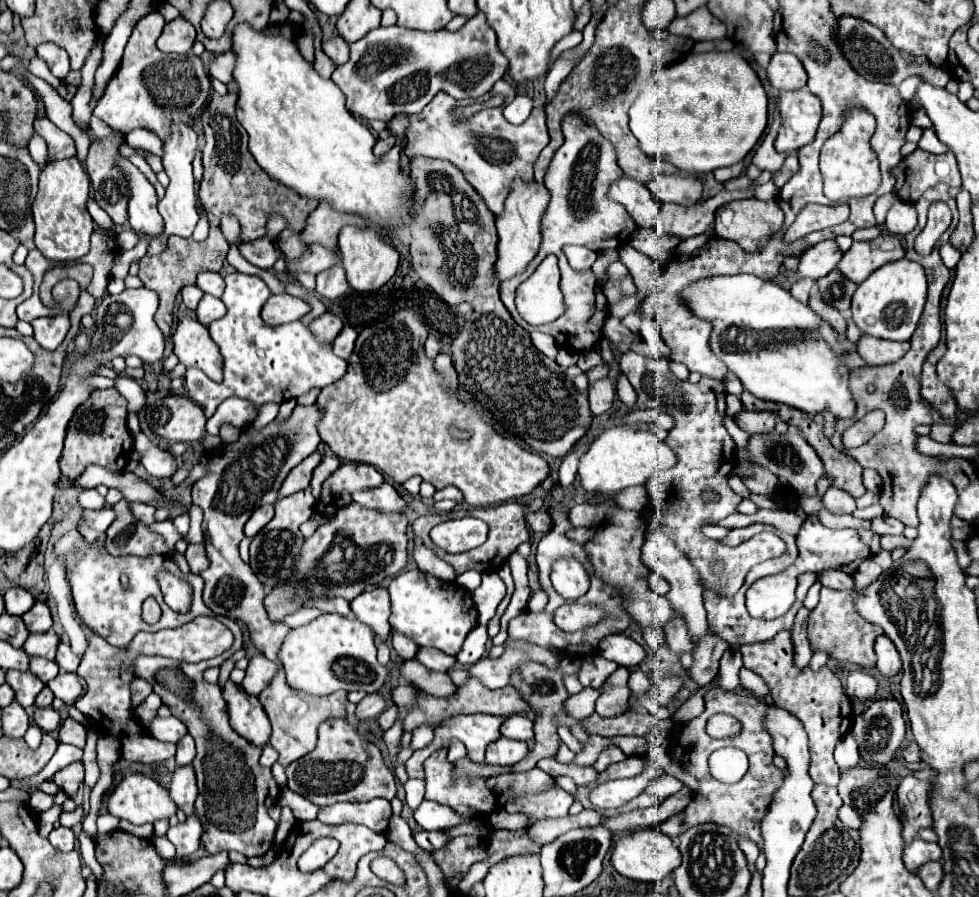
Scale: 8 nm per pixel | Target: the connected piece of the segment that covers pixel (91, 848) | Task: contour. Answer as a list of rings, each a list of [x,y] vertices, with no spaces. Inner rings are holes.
[[[83,831],[78,838],[80,842],[80,853],[83,857],[83,862],[85,865],[92,870],[92,873],[96,878],[100,878],[100,874],[103,874],[102,866],[98,863],[95,857],[95,844],[91,838],[86,836]]]

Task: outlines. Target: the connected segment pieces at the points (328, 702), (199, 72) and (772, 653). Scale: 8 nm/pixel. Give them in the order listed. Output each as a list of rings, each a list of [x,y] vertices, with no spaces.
[[[280,670],[274,680],[270,682],[270,686],[258,696],[258,700],[262,702],[270,722],[272,722],[272,736],[270,736],[270,746],[280,754],[278,762],[282,766],[292,764],[294,760],[306,756],[308,752],[312,752],[316,748],[316,732],[318,726],[328,720],[328,718],[336,718],[336,716],[346,716],[344,710],[344,702],[346,702],[346,692],[334,692],[330,696],[312,696],[300,690],[294,690],[288,686],[284,670]]]
[[[152,12],[138,20],[134,32],[126,44],[120,68],[106,86],[104,96],[94,108],[94,116],[104,120],[110,128],[130,132],[134,128],[150,128],[162,140],[170,132],[170,122],[192,122],[192,118],[204,108],[210,98],[210,78],[206,68],[182,68],[164,66],[168,58],[156,48],[156,40],[162,34],[164,18],[160,12]]]
[[[778,632],[772,640],[766,640],[764,644],[746,644],[740,648],[744,656],[744,666],[752,672],[756,672],[770,688],[770,698],[776,706],[786,708],[792,712],[806,728],[808,740],[810,740],[810,778],[814,784],[826,784],[836,786],[840,778],[840,768],[834,762],[834,748],[840,738],[844,738],[850,732],[852,726],[852,704],[848,696],[844,694],[844,688],[838,680],[838,676],[824,666],[820,672],[812,672],[810,668],[798,670],[794,666],[794,652],[792,652],[792,638],[790,632]]]

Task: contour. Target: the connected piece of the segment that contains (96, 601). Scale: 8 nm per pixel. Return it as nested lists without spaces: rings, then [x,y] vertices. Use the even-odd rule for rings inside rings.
[[[72,530],[68,534],[64,534],[56,544],[54,544],[54,556],[60,558],[60,552],[74,552],[80,550],[82,558],[68,568],[66,566],[66,578],[70,582],[72,588],[72,602],[76,606],[76,614],[82,618],[82,622],[92,628],[92,632],[96,632],[98,636],[102,636],[108,644],[126,650],[128,644],[132,642],[132,638],[136,636],[136,632],[144,630],[144,628],[172,628],[172,626],[180,626],[186,624],[188,620],[194,620],[196,616],[208,616],[208,606],[202,602],[202,590],[204,590],[204,582],[198,574],[182,574],[180,568],[176,566],[176,562],[168,556],[160,556],[160,554],[152,554],[146,558],[138,558],[138,556],[110,556],[106,552],[104,546],[94,546],[88,544],[82,534],[78,530]],[[168,570],[184,580],[188,580],[194,588],[194,600],[192,600],[192,608],[188,614],[176,614],[174,610],[170,610],[162,598],[160,586],[156,582],[156,574]],[[120,574],[126,574],[130,578],[130,588],[124,590],[120,586]],[[152,596],[156,598],[156,602],[162,608],[162,618],[156,624],[146,624],[142,620],[142,602]]]

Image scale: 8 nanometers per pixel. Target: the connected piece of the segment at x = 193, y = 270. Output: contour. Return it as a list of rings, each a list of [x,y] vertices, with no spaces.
[[[190,242],[190,246],[170,246],[158,254],[158,256],[144,256],[140,258],[138,266],[138,278],[142,280],[142,284],[150,290],[154,290],[158,296],[160,296],[160,306],[158,306],[158,312],[156,312],[156,324],[158,328],[162,330],[164,338],[170,336],[170,328],[172,328],[172,310],[174,310],[174,300],[178,296],[178,292],[188,286],[188,284],[194,284],[196,282],[196,276],[200,272],[218,272],[222,268],[222,262],[224,262],[226,256],[208,256],[208,260],[204,260],[204,242]]]

